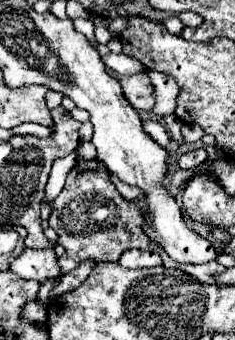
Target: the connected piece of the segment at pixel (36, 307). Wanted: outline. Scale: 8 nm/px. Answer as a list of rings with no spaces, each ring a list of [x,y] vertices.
[[[33,300],[25,306],[25,312],[23,316],[27,320],[33,320],[33,322],[39,322],[39,320],[47,320],[47,306],[41,304],[41,300]]]

